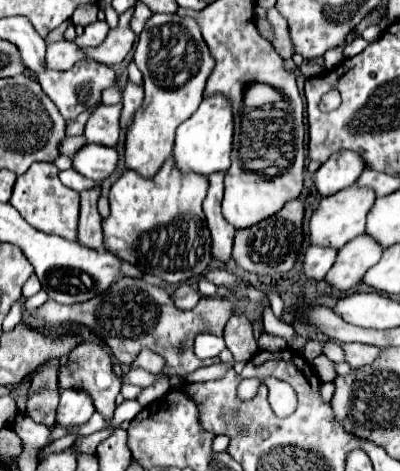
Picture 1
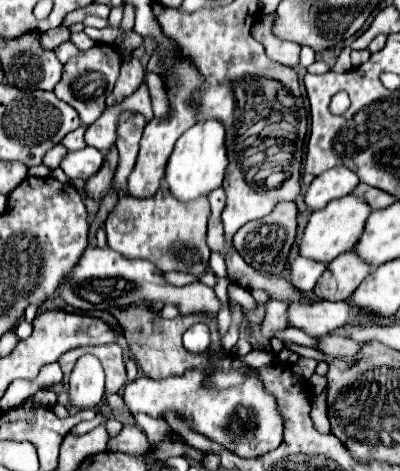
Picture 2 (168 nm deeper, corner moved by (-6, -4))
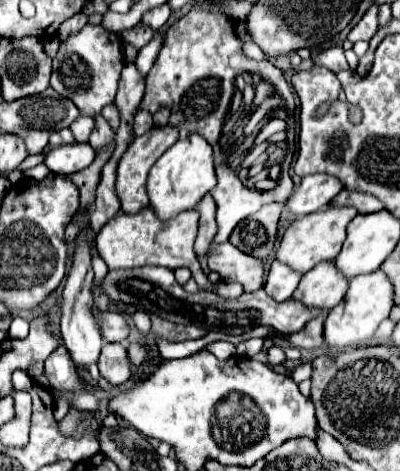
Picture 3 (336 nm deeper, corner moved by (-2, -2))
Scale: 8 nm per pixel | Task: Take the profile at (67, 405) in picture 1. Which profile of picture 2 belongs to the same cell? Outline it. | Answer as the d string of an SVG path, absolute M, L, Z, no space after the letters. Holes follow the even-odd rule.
M85 354L75 362L69 378L69 396L75 408L95 408L105 394L105 374L101 362L93 354Z

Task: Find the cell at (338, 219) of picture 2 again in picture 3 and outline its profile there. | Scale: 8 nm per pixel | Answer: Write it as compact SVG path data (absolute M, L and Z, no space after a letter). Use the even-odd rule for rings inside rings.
M329 206L321 212L307 214L303 218L297 218L283 234L281 244L277 248L277 260L289 264L291 268L299 272L309 272L313 266L317 266L323 260L335 260L345 236L347 236L347 224L357 216L357 210L353 206Z

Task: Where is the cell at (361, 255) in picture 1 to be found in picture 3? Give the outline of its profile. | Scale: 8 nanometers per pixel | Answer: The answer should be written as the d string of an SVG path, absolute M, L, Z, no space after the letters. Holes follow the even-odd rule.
M321 262L319 266L303 274L293 298L313 308L331 310L343 300L347 288L349 280L341 274L335 262Z

